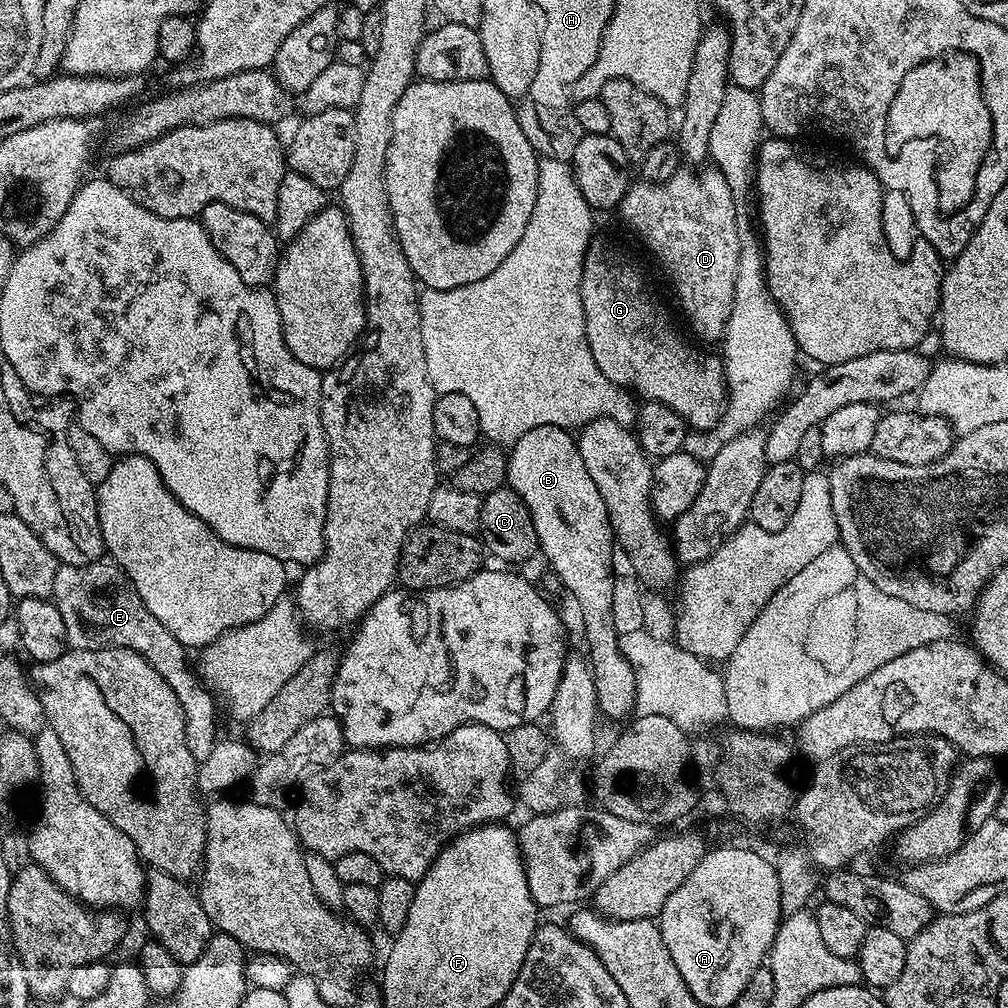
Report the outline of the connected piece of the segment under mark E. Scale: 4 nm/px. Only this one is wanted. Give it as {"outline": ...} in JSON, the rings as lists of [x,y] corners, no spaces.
{"outline":[[[101,558],[86,566],[60,564],[54,574],[51,599],[62,614],[62,622],[66,622],[69,649],[78,652],[99,648],[134,650],[146,658],[146,662],[150,662],[150,666],[154,666],[162,678],[166,678],[184,711],[186,746],[190,746],[190,754],[194,754],[197,762],[208,758],[218,741],[213,693],[194,670],[192,673],[188,666],[189,653],[184,645],[174,638],[174,634],[170,634],[170,630],[166,630],[166,626],[162,626],[162,622],[158,622],[158,618],[154,618],[154,614],[150,614],[150,610],[146,610],[128,575],[108,558]]]}

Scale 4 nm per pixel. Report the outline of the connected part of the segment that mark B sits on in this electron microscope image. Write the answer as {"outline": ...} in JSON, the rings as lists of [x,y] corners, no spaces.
{"outline":[[[538,426],[534,430],[526,430],[526,434],[522,434],[522,438],[518,438],[518,442],[511,445],[507,457],[507,487],[516,491],[522,498],[526,510],[530,510],[530,518],[538,534],[542,556],[548,559],[549,566],[556,571],[557,578],[564,583],[580,607],[580,620],[584,623],[584,640],[588,643],[586,655],[592,666],[594,686],[598,694],[599,715],[609,716],[612,720],[620,720],[628,715],[631,717],[636,707],[636,675],[630,662],[622,654],[614,626],[612,607],[617,577],[612,576],[612,548],[614,549],[612,523],[608,521],[606,502],[602,502],[602,494],[598,494],[598,486],[594,486],[594,478],[590,478],[589,472],[586,471],[586,462],[582,462],[577,437],[567,428]]]}

